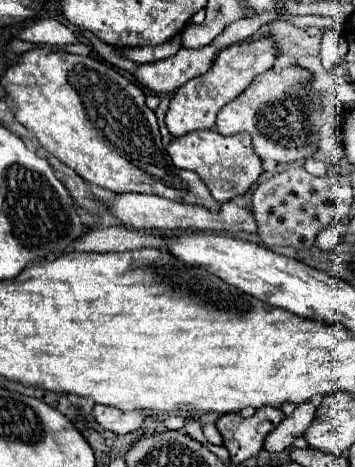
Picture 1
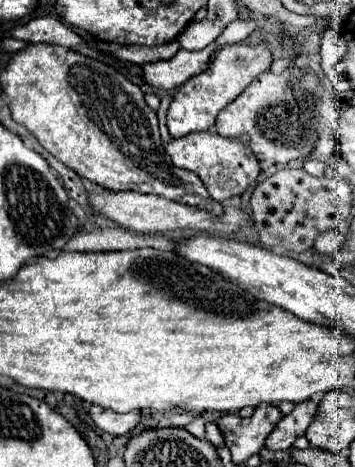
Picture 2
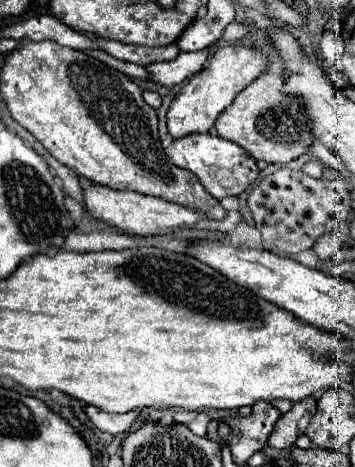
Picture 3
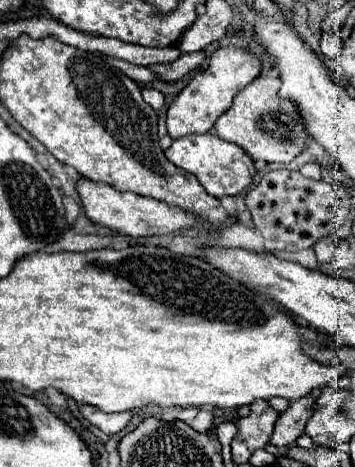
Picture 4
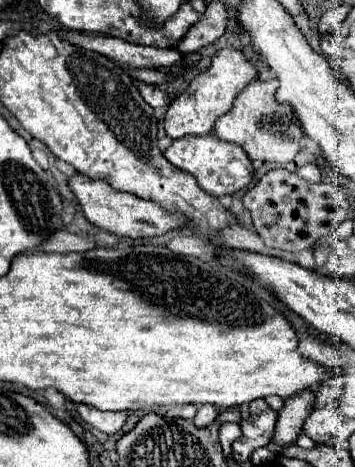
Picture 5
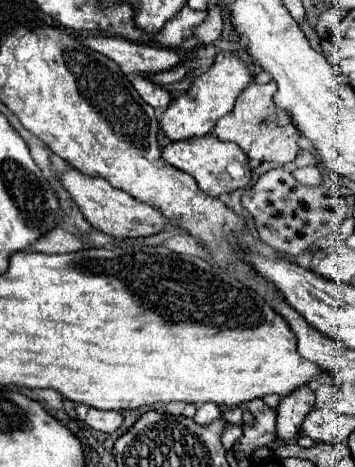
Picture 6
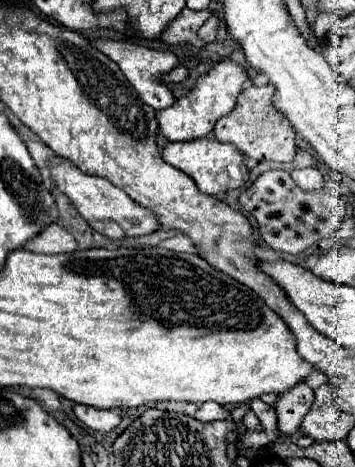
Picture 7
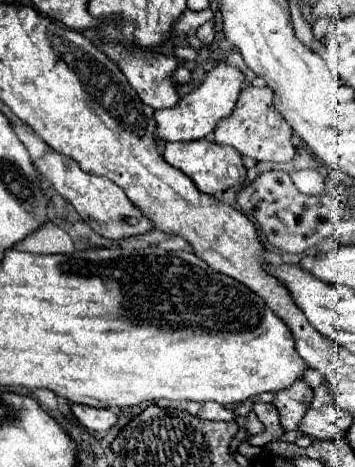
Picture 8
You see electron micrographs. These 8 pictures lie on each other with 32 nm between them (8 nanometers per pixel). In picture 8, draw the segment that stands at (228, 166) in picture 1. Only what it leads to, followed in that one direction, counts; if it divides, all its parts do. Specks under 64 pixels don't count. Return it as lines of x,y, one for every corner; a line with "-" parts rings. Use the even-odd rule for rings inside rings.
202,138
198,142
196,140
194,142
168,142
166,150
164,150
164,160
170,166
182,170
188,178
192,178
196,188
204,194
224,192
230,186
244,182
244,178
246,178
246,170
242,166
242,156
228,146
208,142
206,138

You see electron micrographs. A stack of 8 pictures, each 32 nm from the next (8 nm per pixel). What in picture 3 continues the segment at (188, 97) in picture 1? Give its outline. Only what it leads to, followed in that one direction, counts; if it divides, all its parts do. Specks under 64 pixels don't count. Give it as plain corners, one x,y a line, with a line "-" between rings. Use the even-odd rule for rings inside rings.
224,46
214,52
204,72
198,72
190,82
176,94
168,108
168,132
172,138
182,138
186,134
208,132
216,118
232,104
234,96
242,92
252,80
256,80
266,70
266,56
254,48
246,46

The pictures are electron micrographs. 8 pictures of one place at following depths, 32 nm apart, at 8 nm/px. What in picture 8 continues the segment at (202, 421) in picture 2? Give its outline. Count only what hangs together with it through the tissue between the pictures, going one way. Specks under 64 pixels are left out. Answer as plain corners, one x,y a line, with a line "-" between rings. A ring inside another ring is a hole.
206,402
204,410
198,416
204,418
204,420
234,420
236,418
234,410
230,410
226,406
220,406
216,402

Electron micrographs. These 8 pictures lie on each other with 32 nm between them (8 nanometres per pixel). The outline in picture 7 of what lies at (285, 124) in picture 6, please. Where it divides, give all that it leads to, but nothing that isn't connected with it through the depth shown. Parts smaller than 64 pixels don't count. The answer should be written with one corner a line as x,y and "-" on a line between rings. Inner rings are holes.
270,84
258,88
258,86
248,86
240,92
236,108
224,116
216,126
214,126
214,136
218,142
234,144
244,156
250,156
254,160
272,160
272,162
292,162
296,154
296,132
280,116
280,112
272,104
272,94
274,88

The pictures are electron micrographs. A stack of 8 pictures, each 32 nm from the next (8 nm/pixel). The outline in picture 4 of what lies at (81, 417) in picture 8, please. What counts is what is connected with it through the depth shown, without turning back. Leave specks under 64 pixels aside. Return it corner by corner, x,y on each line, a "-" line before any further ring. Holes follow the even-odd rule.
80,406
80,412
82,416
94,424
96,428
100,428
102,432
106,434
118,434
132,418
132,412
118,412
118,414
108,414
108,412
102,412
98,408
92,408
92,406

